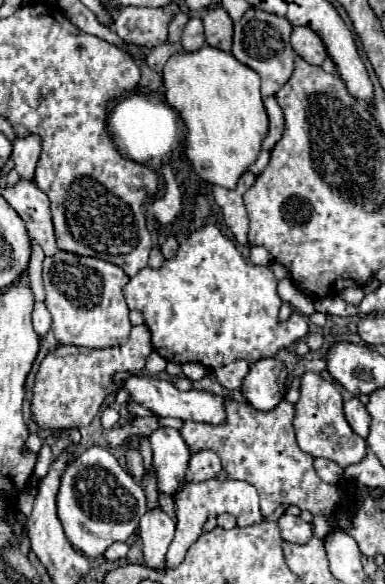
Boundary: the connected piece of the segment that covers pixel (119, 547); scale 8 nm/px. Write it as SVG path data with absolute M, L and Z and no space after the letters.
M117 543L117 545L111 545L107 551L105 551L105 559L109 561L117 561L117 559L123 559L127 555L129 547L127 543Z

